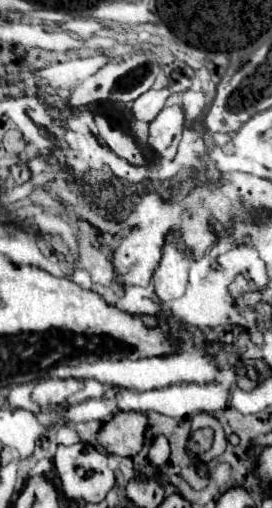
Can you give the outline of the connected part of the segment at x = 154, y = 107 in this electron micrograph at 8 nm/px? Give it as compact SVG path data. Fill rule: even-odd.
M168 87L146 91L146 93L140 95L140 97L134 101L134 105L132 105L134 117L136 117L138 121L150 123L150 121L160 113L160 109L164 107L168 95L170 95L170 89L168 89Z

